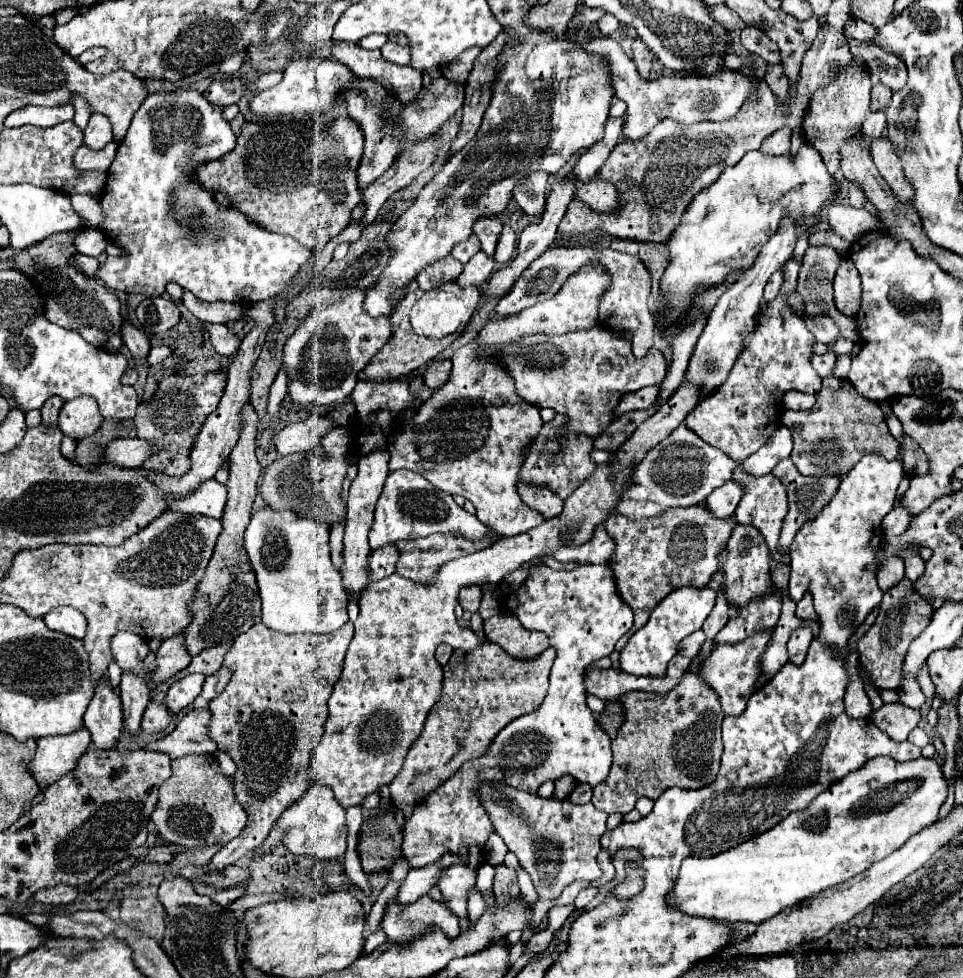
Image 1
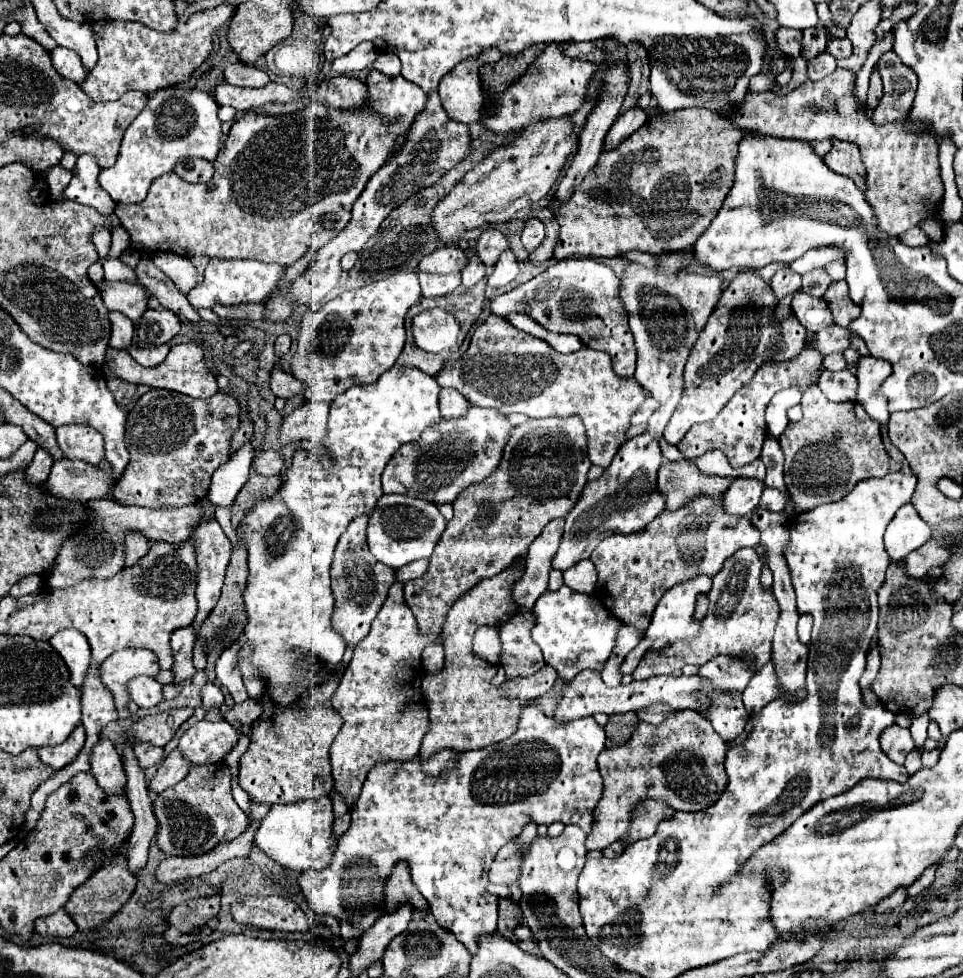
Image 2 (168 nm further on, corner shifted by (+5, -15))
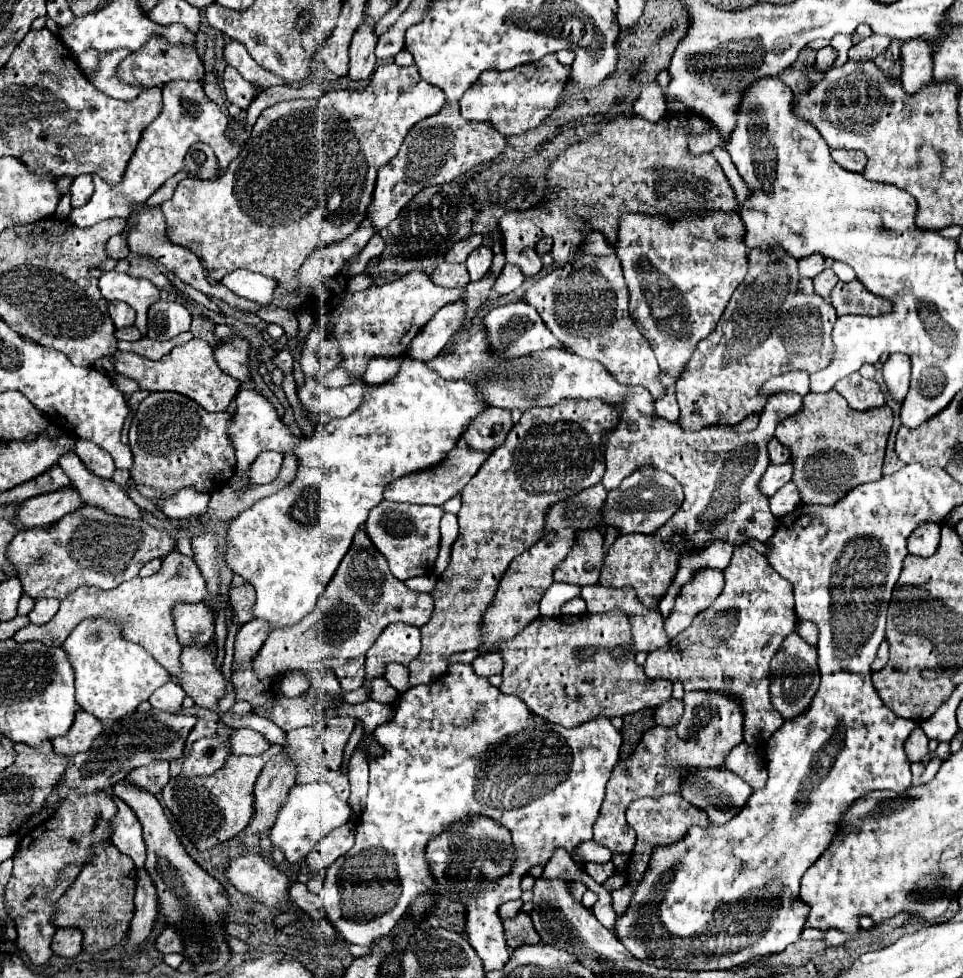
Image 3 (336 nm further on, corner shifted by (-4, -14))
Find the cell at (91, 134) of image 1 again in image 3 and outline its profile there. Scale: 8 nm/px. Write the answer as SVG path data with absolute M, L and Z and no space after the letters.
M80 174L74 178L72 182L72 206L78 208L78 206L84 206L92 194L94 194L94 184L92 184L92 174Z

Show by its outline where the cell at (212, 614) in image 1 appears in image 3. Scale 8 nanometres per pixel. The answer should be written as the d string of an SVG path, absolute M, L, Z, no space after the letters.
M244 582L242 586L236 586L230 590L230 606L234 612L234 622L238 626L244 626L252 620L252 604L254 604L254 586Z

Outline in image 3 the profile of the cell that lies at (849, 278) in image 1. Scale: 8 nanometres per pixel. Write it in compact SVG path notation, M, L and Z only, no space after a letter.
M858 280L854 282L838 282L830 294L830 304L836 308L838 316L844 314L866 314L880 316L890 310L890 304L874 294L870 294Z

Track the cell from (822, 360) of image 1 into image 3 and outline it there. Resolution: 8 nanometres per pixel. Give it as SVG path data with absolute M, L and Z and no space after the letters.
M858 372L838 380L834 390L842 394L854 410L870 410L886 404L886 394L882 392L882 388L874 380L868 380Z

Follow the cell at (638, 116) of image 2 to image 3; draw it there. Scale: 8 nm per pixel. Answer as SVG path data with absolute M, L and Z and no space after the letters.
M650 82L642 88L638 100L634 102L634 116L644 118L648 122L658 122L666 116L664 92L656 82Z

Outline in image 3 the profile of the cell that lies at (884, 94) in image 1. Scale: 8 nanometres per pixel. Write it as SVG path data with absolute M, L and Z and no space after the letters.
M892 40L890 46L874 58L874 64L880 68L882 74L886 74L886 78L896 78L898 76L898 50L900 50L900 42Z

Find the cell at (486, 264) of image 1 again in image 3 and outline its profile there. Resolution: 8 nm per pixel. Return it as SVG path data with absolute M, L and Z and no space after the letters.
M482 244L478 250L474 250L474 254L470 254L470 258L466 260L466 268L470 272L470 280L484 278L488 274L488 270L490 270L492 258L494 258L494 252L486 244Z

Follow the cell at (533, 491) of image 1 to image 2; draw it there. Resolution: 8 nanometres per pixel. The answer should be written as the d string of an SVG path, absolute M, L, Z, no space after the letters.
M553 519L545 525L541 535L531 543L525 557L525 575L513 585L513 597L521 609L531 609L533 603L547 591L553 555L559 549L565 519Z

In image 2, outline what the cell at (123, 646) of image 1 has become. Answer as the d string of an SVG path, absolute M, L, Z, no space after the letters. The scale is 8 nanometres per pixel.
M135 677L129 683L129 693L141 709L151 709L163 701L163 687L153 677Z

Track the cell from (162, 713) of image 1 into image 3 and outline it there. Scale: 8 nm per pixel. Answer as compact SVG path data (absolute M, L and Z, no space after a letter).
M156 760L156 762L150 762L148 766L134 768L126 778L130 778L130 782L142 786L144 790L150 790L152 794L156 794L170 780L170 770L168 768L170 768L168 760Z

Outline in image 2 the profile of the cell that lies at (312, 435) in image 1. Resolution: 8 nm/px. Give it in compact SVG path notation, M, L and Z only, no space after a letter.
M265 449L265 451L259 451L255 455L255 461L253 461L253 467L259 475L279 475L281 469L283 469L283 455L281 451L273 451L273 449Z

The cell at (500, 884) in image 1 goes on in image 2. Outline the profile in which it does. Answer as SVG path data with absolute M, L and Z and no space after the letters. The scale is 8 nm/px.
M499 899L499 935L513 937L513 929L521 923L521 909L511 899Z

